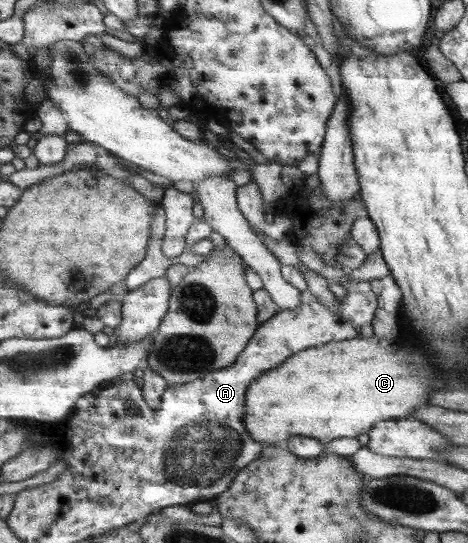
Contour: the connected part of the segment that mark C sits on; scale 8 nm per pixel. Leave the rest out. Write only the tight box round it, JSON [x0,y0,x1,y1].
[244,338,447,446]

